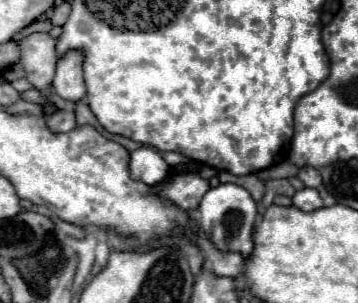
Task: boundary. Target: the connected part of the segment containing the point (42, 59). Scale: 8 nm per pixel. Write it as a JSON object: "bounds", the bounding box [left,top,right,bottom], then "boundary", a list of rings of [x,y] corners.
{"bounds":[17,33,57,97],"boundary":[[[31,33],[17,41],[17,47],[21,51],[21,65],[27,73],[27,79],[45,97],[49,97],[49,87],[55,77],[55,45],[57,41],[49,33]]]}

